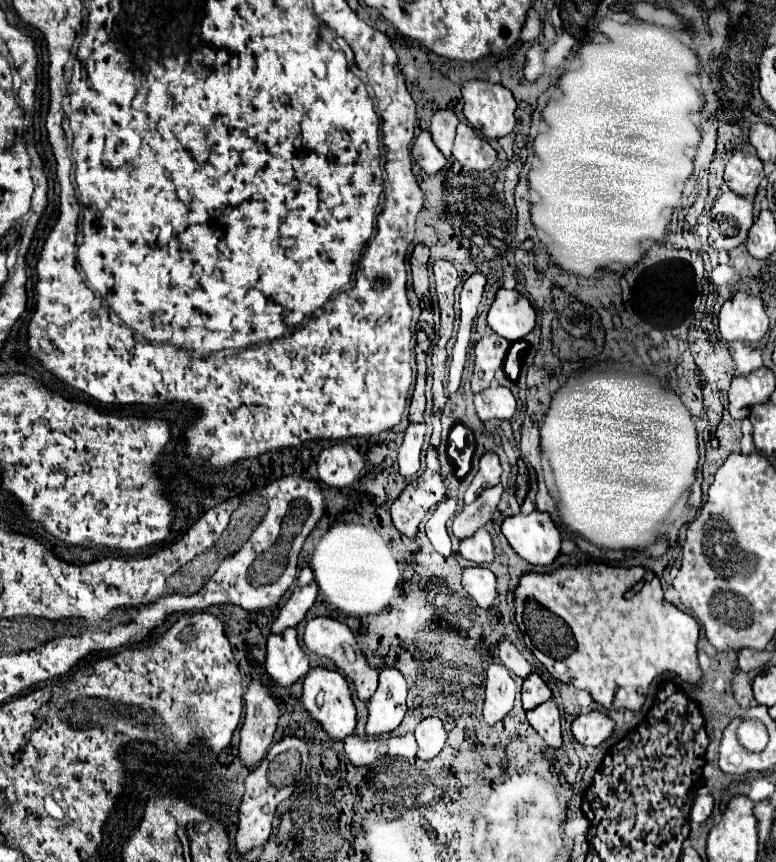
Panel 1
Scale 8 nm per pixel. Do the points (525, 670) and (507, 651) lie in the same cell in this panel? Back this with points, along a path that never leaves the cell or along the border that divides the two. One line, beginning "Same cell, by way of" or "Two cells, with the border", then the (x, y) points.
Same cell, by way of (514, 655)

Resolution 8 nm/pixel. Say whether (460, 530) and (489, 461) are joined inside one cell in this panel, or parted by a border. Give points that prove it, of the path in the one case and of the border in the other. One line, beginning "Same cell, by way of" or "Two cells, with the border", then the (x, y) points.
Two cells, with the border (465, 505), (472, 504), (485, 490), (487, 490), (487, 488), (492, 488), (493, 486), (496, 486), (500, 483)

